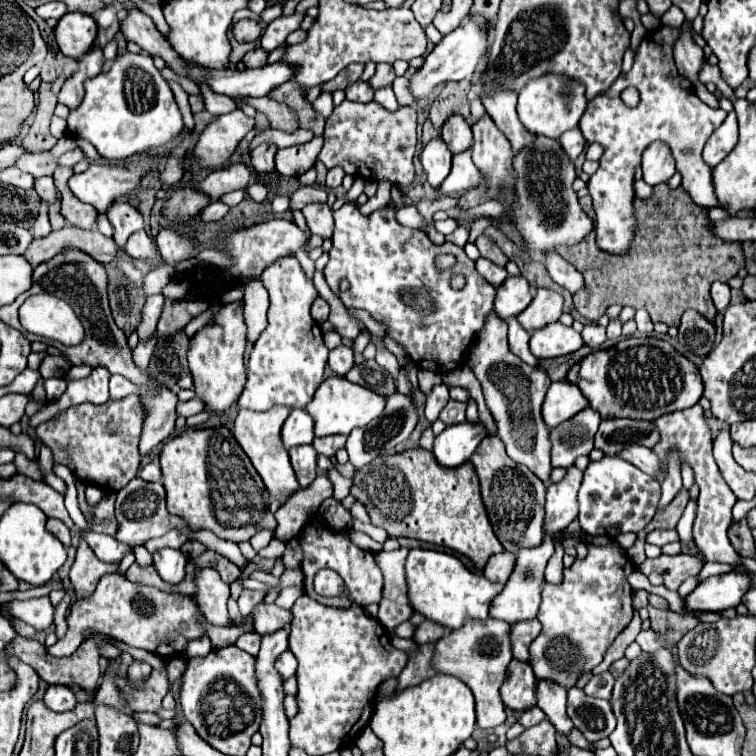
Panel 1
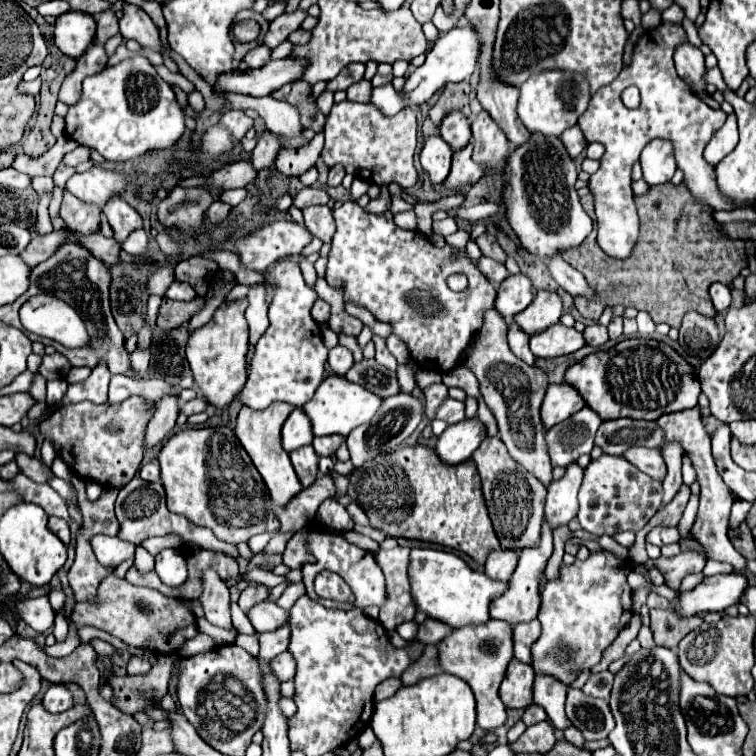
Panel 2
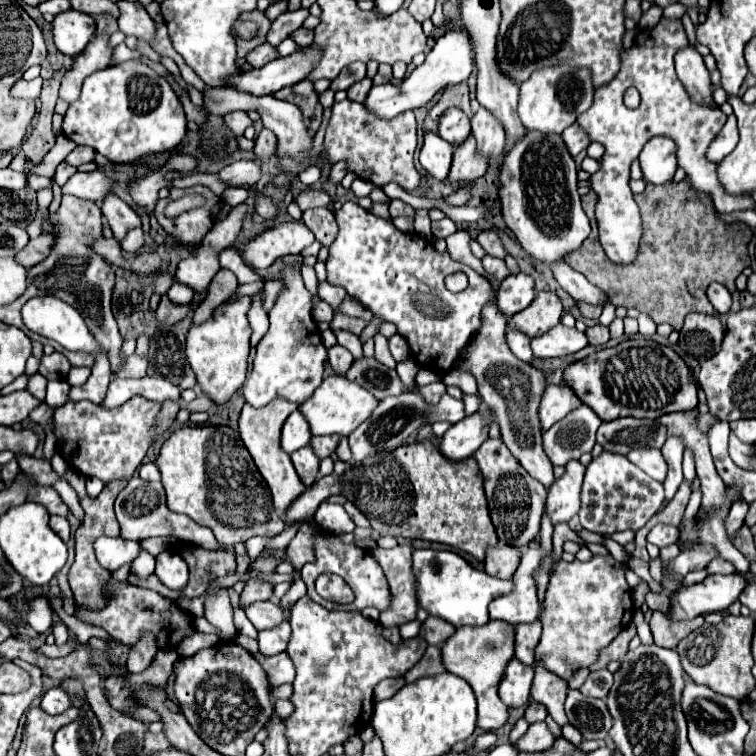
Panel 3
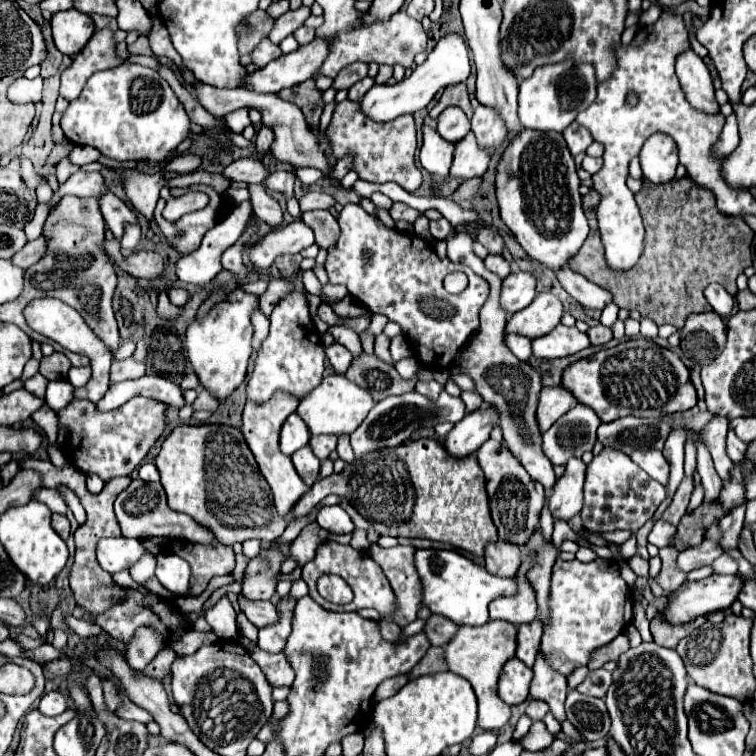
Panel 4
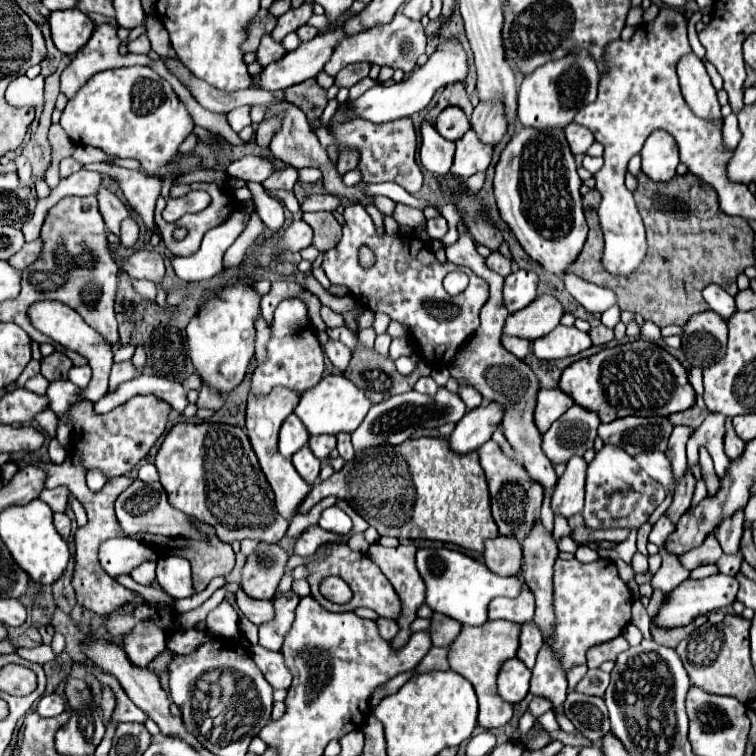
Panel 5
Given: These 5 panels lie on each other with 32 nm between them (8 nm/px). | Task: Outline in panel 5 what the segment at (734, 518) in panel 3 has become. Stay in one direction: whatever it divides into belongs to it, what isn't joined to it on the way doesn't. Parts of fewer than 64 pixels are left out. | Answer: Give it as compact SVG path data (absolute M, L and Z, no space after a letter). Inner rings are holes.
M739 510L724 519L716 530L716 538L725 554L735 554L739 550L744 520L744 510Z

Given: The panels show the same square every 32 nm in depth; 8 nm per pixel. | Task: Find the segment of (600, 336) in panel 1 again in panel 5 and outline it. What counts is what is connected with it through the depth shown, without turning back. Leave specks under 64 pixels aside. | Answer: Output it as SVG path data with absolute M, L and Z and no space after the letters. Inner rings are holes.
M602 324L596 326L596 328L592 328L588 334L592 338L592 344L596 344L596 346L602 346L602 344L608 344L610 340L614 340L614 332L610 328L602 326Z

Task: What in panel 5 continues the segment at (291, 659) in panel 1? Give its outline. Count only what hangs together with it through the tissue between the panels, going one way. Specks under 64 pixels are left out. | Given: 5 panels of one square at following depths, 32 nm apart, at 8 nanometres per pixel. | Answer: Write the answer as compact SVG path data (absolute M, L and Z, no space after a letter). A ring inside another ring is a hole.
M252 646L250 656L272 688L288 688L288 684L292 684L292 672L288 672L288 666L284 664L284 656L280 656L280 652L270 652L262 646Z

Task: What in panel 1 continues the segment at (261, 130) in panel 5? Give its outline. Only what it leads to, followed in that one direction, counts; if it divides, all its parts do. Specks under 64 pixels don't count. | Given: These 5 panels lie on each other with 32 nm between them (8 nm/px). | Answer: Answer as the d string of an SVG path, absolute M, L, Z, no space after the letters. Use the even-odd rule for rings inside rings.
M260 144L260 146L256 146L252 150L250 164L254 166L254 170L260 176L276 172L276 168L274 168L274 154L276 154L276 146L270 146L270 144Z

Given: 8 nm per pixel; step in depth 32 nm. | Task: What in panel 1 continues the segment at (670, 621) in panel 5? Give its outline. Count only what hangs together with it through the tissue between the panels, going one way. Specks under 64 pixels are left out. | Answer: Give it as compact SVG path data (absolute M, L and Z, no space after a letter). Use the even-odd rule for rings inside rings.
M732 570L722 576L710 576L700 582L684 600L688 612L722 612L736 608L742 596L750 590L750 576L742 570Z

